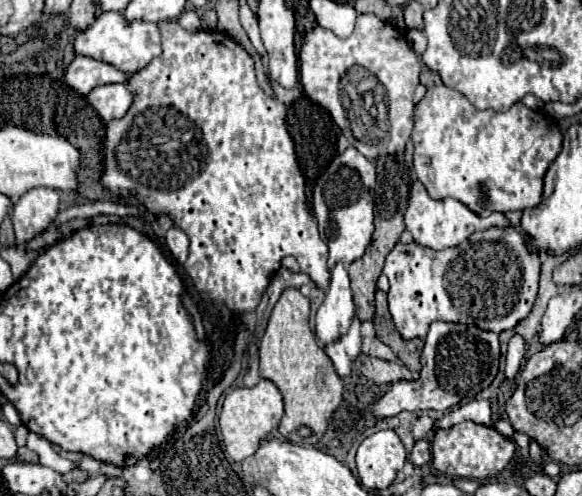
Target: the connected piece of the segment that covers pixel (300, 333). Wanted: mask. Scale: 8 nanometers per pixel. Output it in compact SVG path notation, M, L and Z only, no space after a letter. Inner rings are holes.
M285 289L275 303L259 345L259 357L261 377L273 381L283 395L285 415L279 423L279 433L301 447L315 445L323 437L329 417L341 401L343 379L309 329L309 299L301 295L299 289Z

